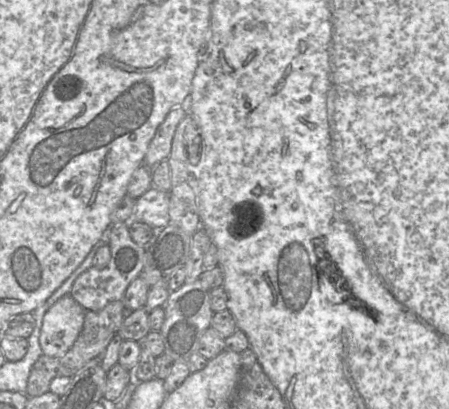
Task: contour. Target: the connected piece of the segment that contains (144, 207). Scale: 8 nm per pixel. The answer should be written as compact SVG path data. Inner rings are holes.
M151 187L136 199L133 219L161 229L170 223L170 191L164 192Z

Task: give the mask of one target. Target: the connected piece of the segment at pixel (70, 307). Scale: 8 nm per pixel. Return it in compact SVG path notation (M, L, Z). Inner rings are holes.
M65 295L45 313L39 343L44 355L61 357L79 336L86 310L71 295Z

